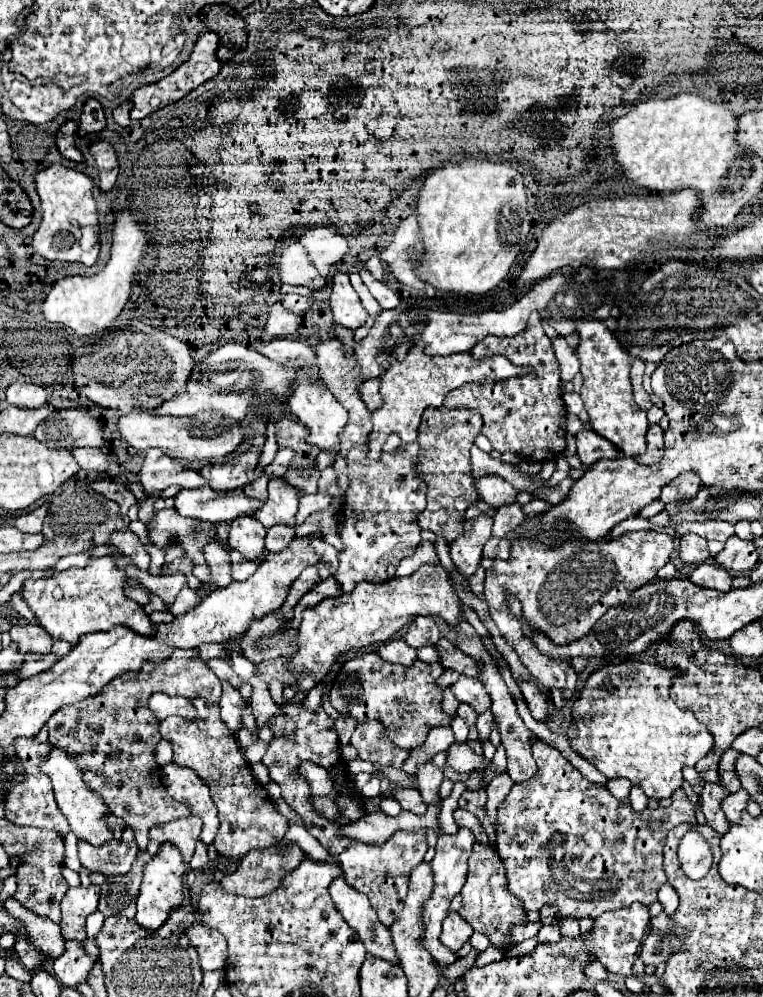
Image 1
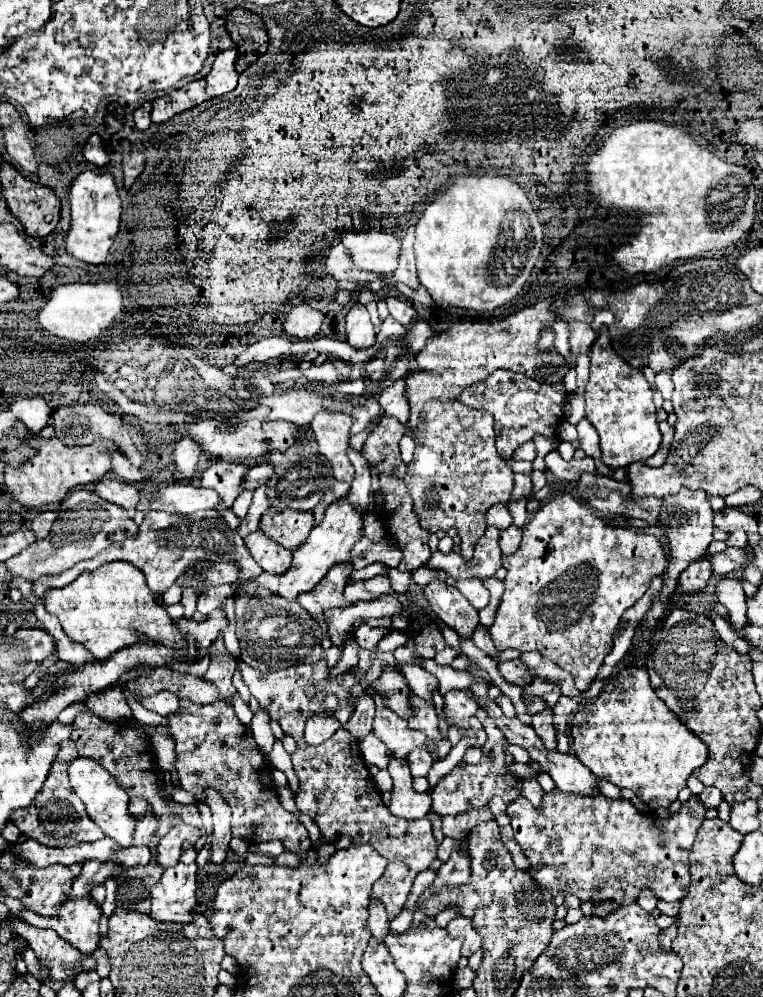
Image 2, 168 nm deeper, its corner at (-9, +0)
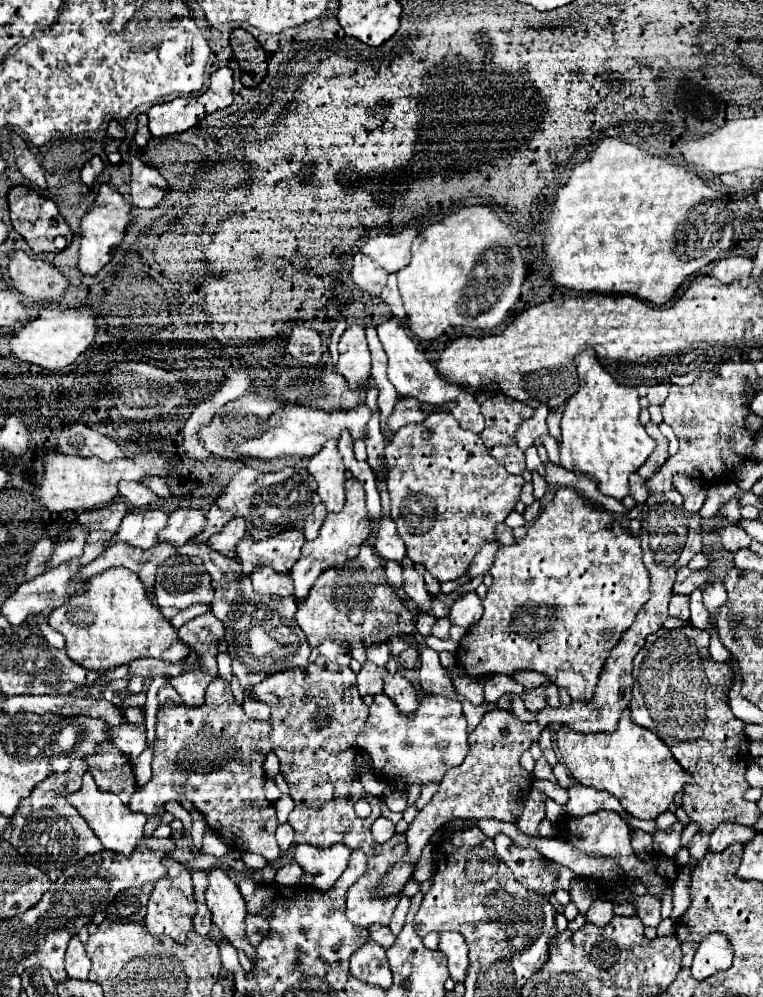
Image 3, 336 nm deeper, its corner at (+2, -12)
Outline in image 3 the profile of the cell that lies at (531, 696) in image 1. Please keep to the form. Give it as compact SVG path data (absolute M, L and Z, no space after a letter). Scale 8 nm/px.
M535 742L533 746L531 746L531 756L535 758L535 768L533 768L533 776L537 778L537 780L551 780L551 782L555 782L555 776L553 776L553 770L551 770L551 766L549 766L549 762L545 760L545 756L543 756L543 752L541 752L541 748L539 748L539 744Z

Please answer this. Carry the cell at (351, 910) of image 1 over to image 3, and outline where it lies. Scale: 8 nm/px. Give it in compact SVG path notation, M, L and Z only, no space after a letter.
M371 926L369 928L369 936L371 940L375 940L377 944L381 944L383 948L391 948L395 944L395 934L387 928L387 926Z

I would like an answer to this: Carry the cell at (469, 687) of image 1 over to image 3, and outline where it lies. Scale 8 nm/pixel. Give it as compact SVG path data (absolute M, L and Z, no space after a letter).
M377 694L369 720L357 736L357 748L369 752L373 770L389 784L429 784L441 782L445 772L463 764L469 750L469 730L459 700L443 696L423 696L419 706L411 714L399 712L393 700L385 694Z

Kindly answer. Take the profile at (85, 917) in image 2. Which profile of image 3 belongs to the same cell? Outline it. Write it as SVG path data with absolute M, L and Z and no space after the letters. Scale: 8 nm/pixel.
M73 936L69 942L69 948L67 948L67 954L65 954L65 970L67 970L69 978L85 980L89 974L89 966L91 966L91 962L85 954L85 946L81 944L79 936Z

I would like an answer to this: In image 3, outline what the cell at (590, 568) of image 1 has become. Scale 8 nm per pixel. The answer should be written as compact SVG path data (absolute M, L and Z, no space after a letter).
M561 488L527 528L527 536L497 552L489 574L493 576L493 586L483 600L483 616L461 638L455 666L469 678L493 674L513 678L517 672L535 670L545 674L553 684L567 688L577 702L593 700L605 660L623 632L629 630L641 606L651 598L651 578L641 560L639 538L625 532L607 510L595 506L573 488Z

